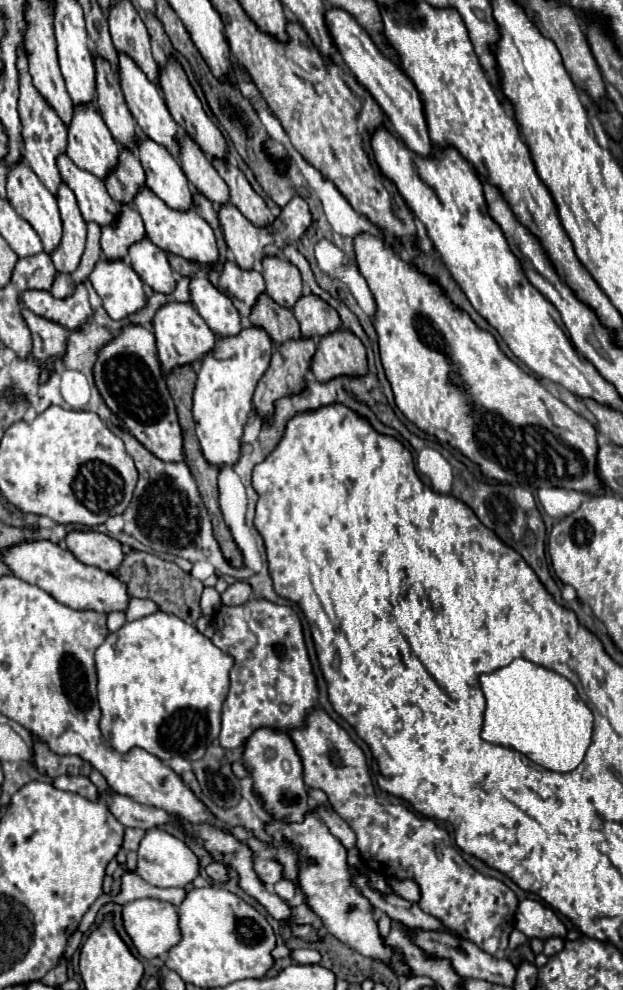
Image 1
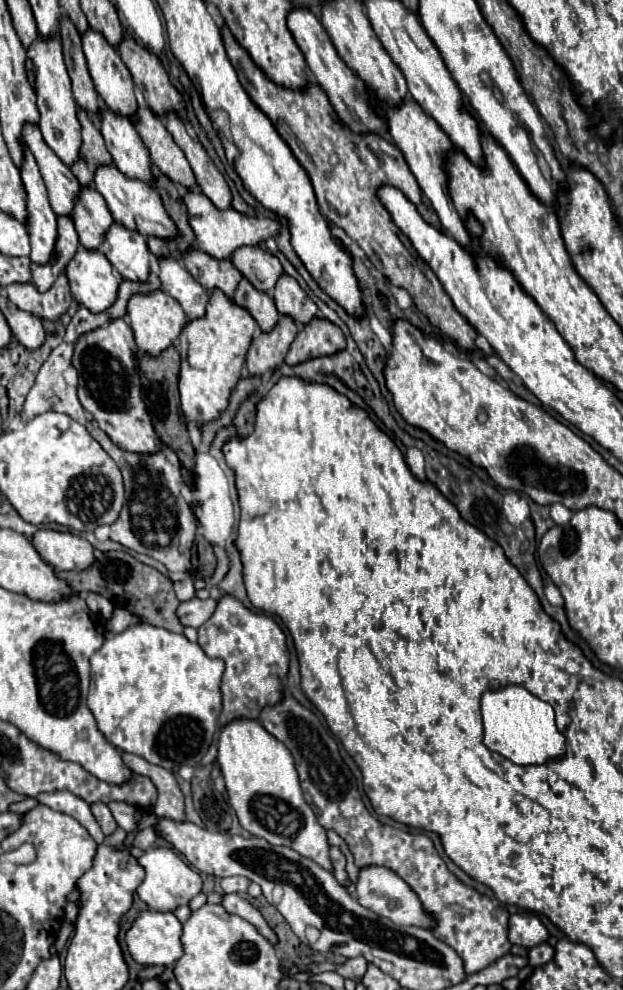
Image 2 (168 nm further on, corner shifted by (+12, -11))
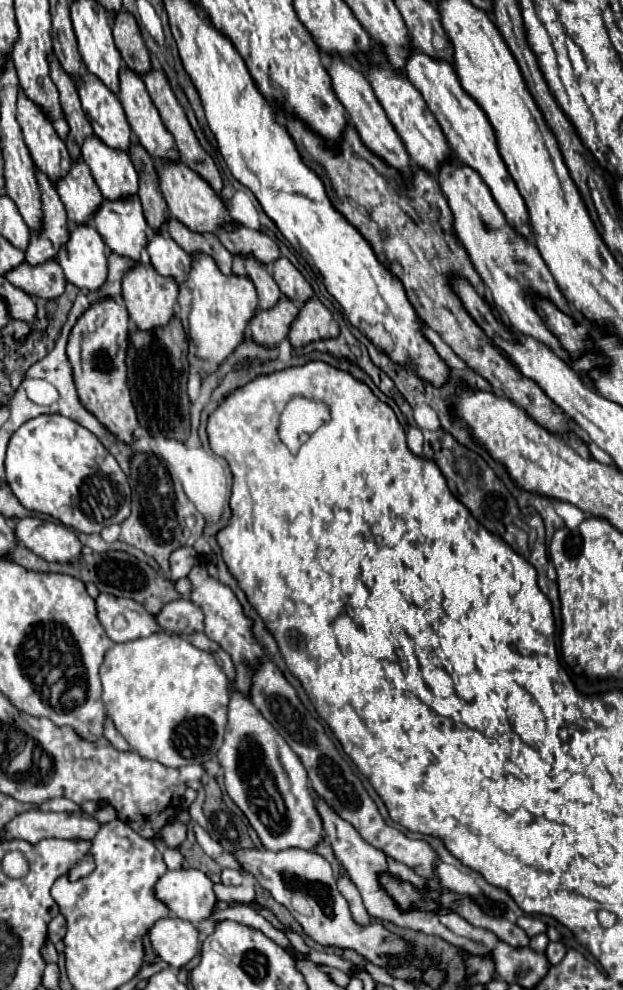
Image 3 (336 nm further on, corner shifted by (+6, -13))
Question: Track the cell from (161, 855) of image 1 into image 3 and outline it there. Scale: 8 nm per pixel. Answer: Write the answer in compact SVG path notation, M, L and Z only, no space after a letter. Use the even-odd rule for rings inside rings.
M196 869L168 871L156 883L156 897L164 901L170 911L190 923L208 919L216 907L212 881Z

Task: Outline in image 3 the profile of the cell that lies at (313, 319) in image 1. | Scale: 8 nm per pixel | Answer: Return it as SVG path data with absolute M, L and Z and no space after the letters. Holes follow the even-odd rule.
M280 257L274 263L270 263L268 269L270 269L274 281L278 283L280 291L286 297L290 297L292 301L304 303L308 297L314 295L310 283L304 279L304 275L286 257Z

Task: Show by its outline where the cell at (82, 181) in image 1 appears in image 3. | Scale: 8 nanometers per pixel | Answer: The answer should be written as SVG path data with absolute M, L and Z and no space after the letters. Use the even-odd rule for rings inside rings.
M20 89L18 93L18 111L16 119L22 127L26 147L34 159L34 163L52 179L56 181L62 173L70 171L72 159L66 151L64 141L58 137L56 129L52 127L50 117L38 107L28 95Z

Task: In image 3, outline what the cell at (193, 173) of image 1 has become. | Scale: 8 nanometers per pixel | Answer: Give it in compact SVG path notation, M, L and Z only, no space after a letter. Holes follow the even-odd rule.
M122 67L118 73L120 79L120 91L118 91L118 99L124 107L126 119L130 123L132 133L136 135L138 143L154 157L154 159L162 159L162 157L174 157L178 159L178 151L174 149L174 137L170 137L170 133L166 131L166 127L162 125L162 119L158 117L158 109L154 109L154 103L150 101L150 95L146 93L146 85L142 85L142 77L138 73L134 73L128 67Z

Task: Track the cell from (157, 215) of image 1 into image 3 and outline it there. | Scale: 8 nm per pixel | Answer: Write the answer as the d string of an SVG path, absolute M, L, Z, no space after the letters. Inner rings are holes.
M90 135L82 145L82 157L106 199L138 193L138 175L126 151L112 149L100 137Z

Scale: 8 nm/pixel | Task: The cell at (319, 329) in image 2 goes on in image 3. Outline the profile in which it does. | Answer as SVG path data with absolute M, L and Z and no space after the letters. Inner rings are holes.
M310 297L304 301L288 331L288 339L294 347L302 347L310 341L336 335L338 335L338 323L318 297Z

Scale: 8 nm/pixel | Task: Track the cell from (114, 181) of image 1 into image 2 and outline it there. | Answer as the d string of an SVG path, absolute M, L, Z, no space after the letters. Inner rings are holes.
M80 111L80 123L84 145L80 151L80 163L72 165L72 173L76 175L82 187L92 187L96 169L102 165L112 165L112 155L106 149L100 129L94 125L92 117L86 111Z

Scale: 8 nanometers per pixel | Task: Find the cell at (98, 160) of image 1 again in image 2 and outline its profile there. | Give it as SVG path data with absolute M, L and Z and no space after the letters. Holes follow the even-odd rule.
M38 35L38 41L28 49L28 57L34 63L36 69L36 97L38 97L38 109L40 109L40 131L46 141L46 145L58 155L58 159L72 167L80 159L80 147L82 147L82 125L78 121L78 103L72 95L72 83L68 69L64 65L62 57L62 45L58 39L44 41Z

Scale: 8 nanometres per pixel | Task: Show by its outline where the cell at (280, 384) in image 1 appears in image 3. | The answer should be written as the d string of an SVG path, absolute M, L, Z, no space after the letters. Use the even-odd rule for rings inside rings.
M282 295L272 309L256 309L250 321L252 339L262 345L276 347L288 335L290 323L294 321L296 315L298 305L286 295Z

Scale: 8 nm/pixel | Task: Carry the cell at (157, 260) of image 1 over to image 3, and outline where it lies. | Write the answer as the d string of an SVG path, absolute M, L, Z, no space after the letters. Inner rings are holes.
M136 195L120 197L116 201L102 201L92 217L94 227L102 235L114 253L140 259L140 251L146 247L146 219L142 217L142 207Z

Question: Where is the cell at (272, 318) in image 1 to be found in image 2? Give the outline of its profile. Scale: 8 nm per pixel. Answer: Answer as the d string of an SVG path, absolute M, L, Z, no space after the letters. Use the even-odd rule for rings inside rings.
M246 279L240 281L236 295L234 295L234 303L242 309L248 309L264 333L272 331L280 319L280 313L276 311L276 305L274 305L274 299L268 293L256 291L252 287L252 283L248 283Z

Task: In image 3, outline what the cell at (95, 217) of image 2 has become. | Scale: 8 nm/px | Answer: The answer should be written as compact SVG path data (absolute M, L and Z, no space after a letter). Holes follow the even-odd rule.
M82 159L72 163L66 177L56 181L56 191L64 203L70 223L88 223L104 199Z

